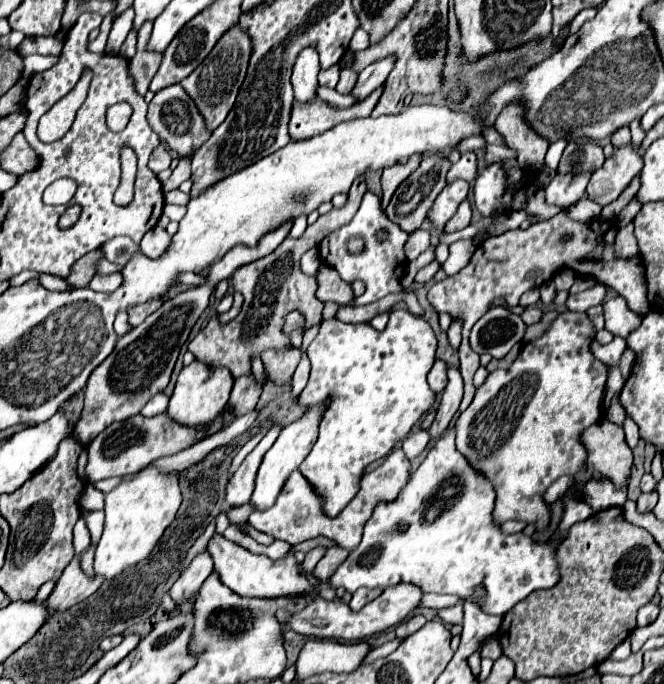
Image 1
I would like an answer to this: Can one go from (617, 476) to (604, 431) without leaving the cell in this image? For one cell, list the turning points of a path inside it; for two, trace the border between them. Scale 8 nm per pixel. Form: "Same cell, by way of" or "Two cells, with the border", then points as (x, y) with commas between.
Same cell, by way of (607, 453)

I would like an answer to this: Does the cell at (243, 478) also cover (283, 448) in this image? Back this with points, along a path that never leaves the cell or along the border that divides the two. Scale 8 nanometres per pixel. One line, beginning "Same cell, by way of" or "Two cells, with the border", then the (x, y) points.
Two cells, with the border (249, 504), (255, 489), (256, 475), (262, 459), (266, 451), (274, 445), (283, 428)

